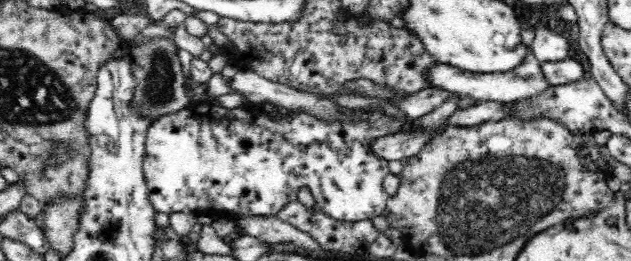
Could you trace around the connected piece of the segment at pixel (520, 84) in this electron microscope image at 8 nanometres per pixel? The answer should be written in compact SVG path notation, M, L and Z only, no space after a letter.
M528 47L523 61L520 62L518 66L510 69L510 71L477 74L438 63L436 67L432 65L432 69L430 69L430 73L428 73L428 78L433 82L433 87L442 87L462 97L470 96L479 101L498 101L504 103L536 95L537 93L544 92L546 87L550 87L544 82L541 76L539 68L540 62L541 61L536 58L531 48Z

